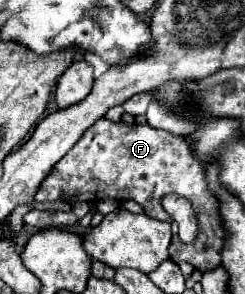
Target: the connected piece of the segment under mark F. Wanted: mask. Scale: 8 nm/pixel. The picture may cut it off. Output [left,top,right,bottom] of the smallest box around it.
[35,118,225,272]

